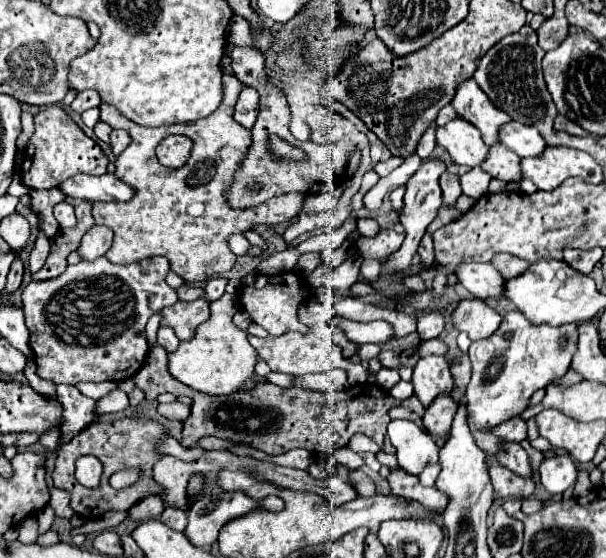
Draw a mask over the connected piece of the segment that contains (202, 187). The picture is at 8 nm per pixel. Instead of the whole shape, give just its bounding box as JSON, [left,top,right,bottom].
[92,76,304,282]

